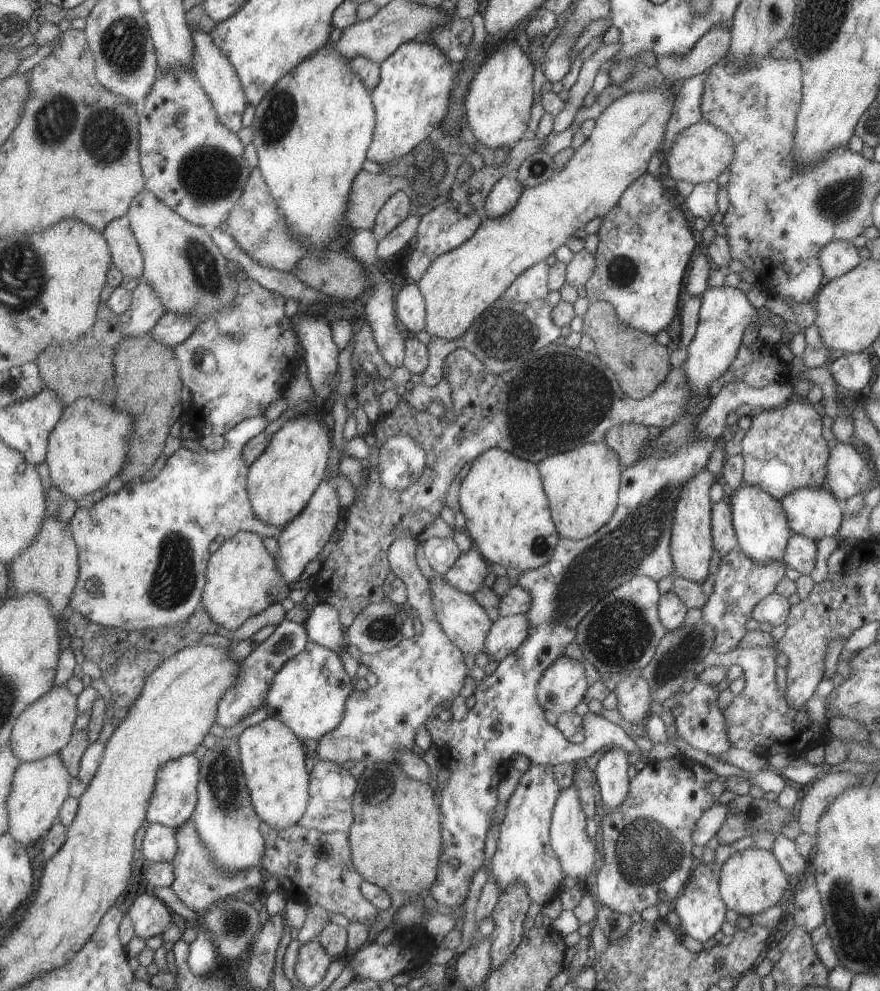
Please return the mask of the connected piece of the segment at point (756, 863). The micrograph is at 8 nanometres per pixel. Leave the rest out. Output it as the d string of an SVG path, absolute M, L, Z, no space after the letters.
M746 848L742 852L732 852L730 858L722 864L719 878L719 894L721 900L726 904L727 910L732 910L738 915L748 917L750 915L762 914L778 903L782 903L786 898L785 893L790 888L789 879L790 877L784 872L771 850Z

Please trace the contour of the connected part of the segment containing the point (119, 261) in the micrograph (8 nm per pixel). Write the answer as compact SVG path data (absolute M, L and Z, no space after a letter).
M129 216L114 219L103 230L102 234L108 243L113 265L122 272L142 280L144 261L138 241L132 232Z

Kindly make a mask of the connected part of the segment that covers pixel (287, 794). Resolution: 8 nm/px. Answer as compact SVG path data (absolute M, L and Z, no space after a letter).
M268 717L264 722L246 728L239 737L238 746L254 812L268 826L284 829L297 825L310 800L310 774L306 770L308 757L304 742L284 722Z

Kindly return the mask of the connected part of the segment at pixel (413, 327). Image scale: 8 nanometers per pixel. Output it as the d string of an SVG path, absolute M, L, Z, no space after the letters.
M407 284L395 294L396 320L405 334L416 336L425 328L424 295L417 284Z

